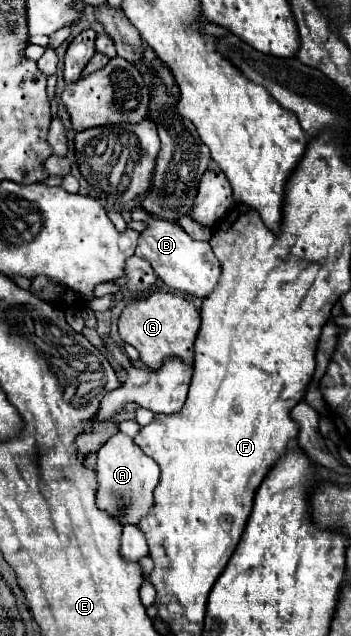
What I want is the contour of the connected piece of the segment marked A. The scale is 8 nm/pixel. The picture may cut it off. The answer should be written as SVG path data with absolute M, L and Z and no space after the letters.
M123 432L113 434L97 452L95 464L99 490L97 506L115 516L121 524L139 524L139 520L153 506L153 490L159 484L159 466Z

